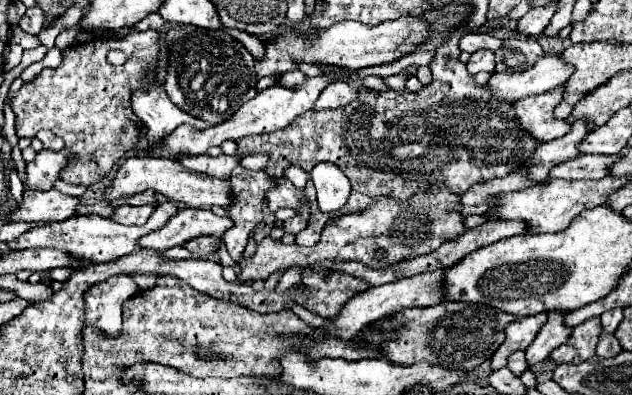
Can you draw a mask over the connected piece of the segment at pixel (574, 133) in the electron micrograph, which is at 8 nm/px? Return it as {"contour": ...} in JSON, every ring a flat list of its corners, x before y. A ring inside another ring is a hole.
{"contour":[[574,122,572,130,556,140,550,142,542,142,536,152,534,158,524,166,528,170,528,176,536,182,542,182,548,178,550,170,558,164,558,162,566,162,570,158,576,158,578,152,578,144,590,134,590,130,586,130,584,122]]}

